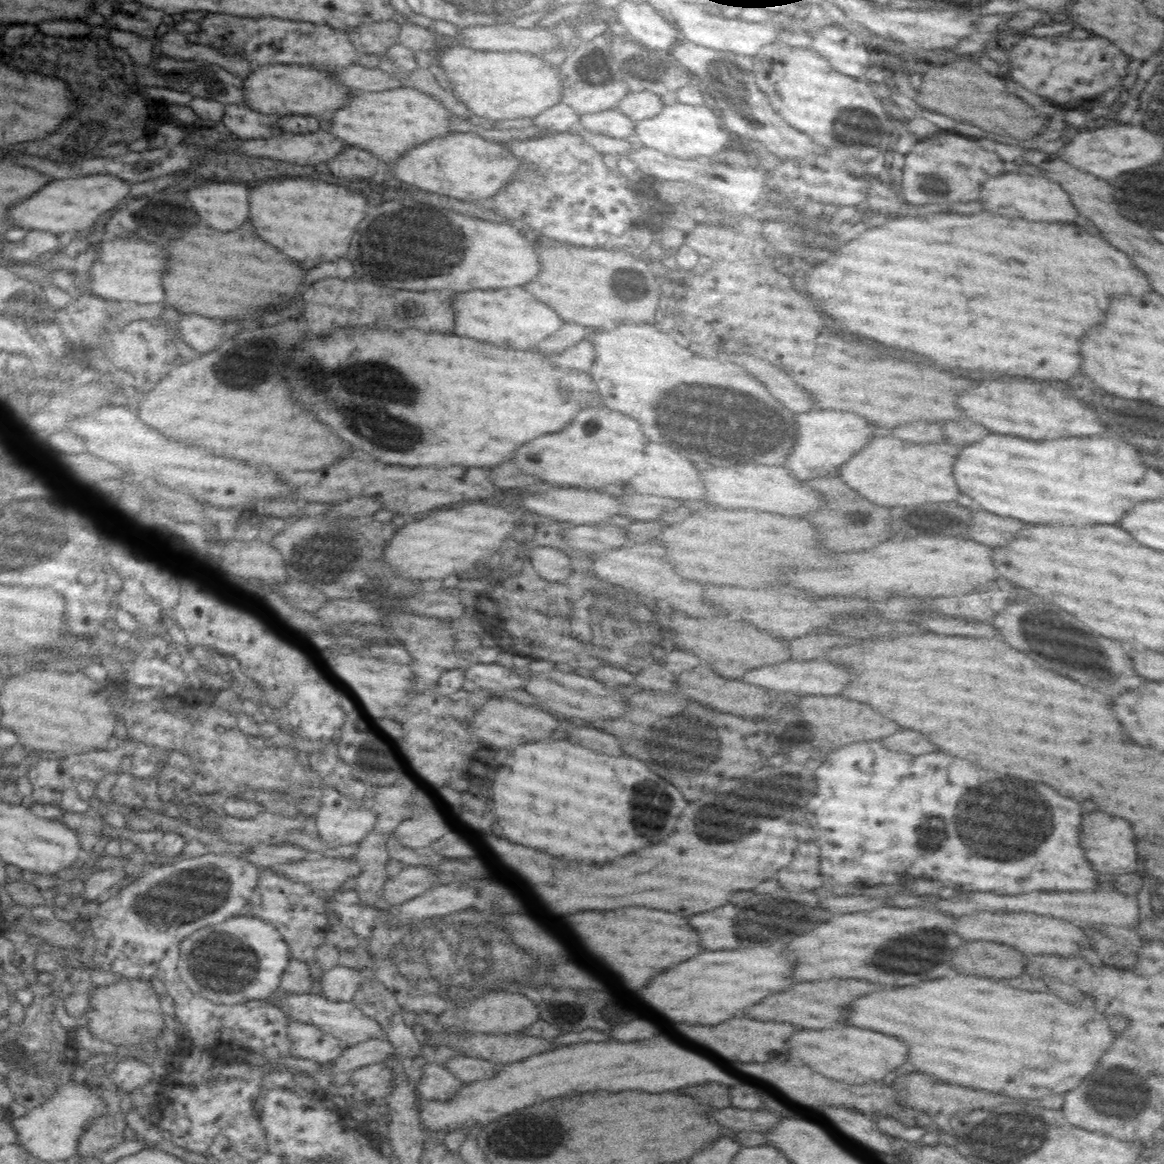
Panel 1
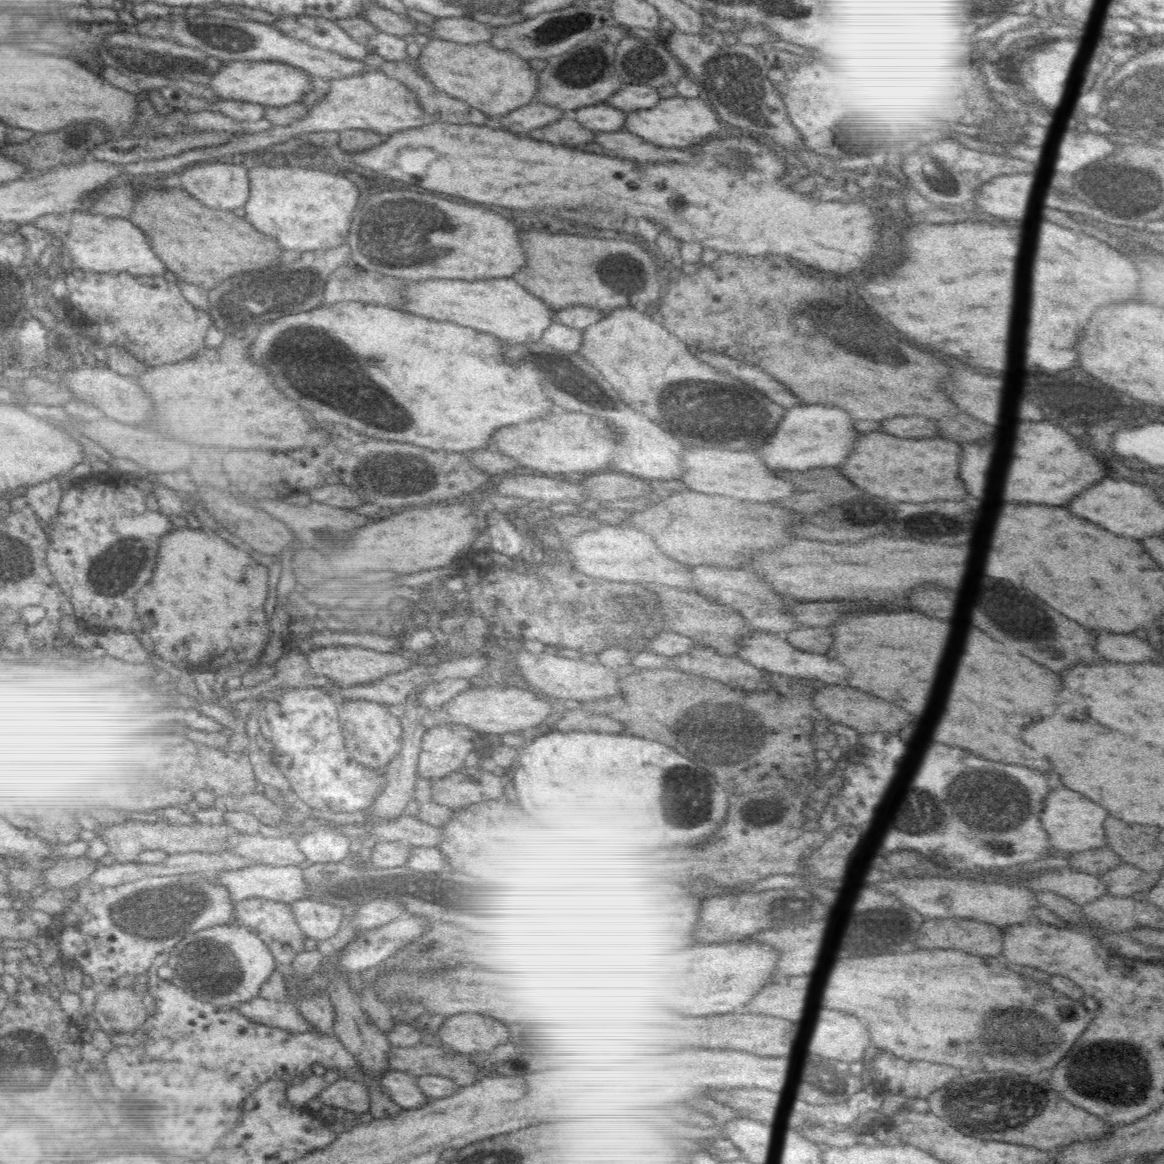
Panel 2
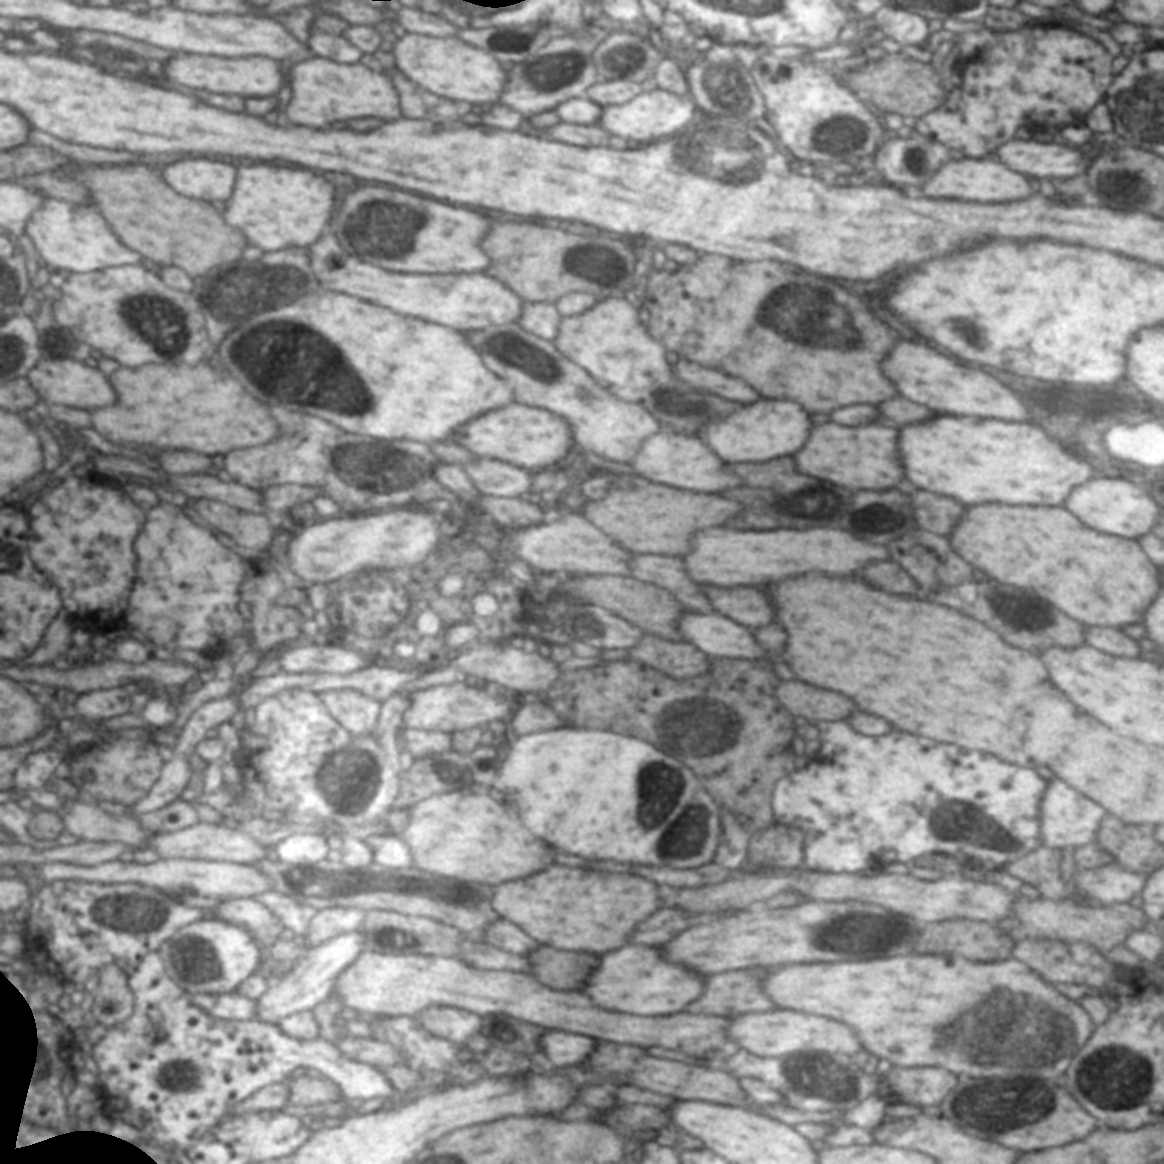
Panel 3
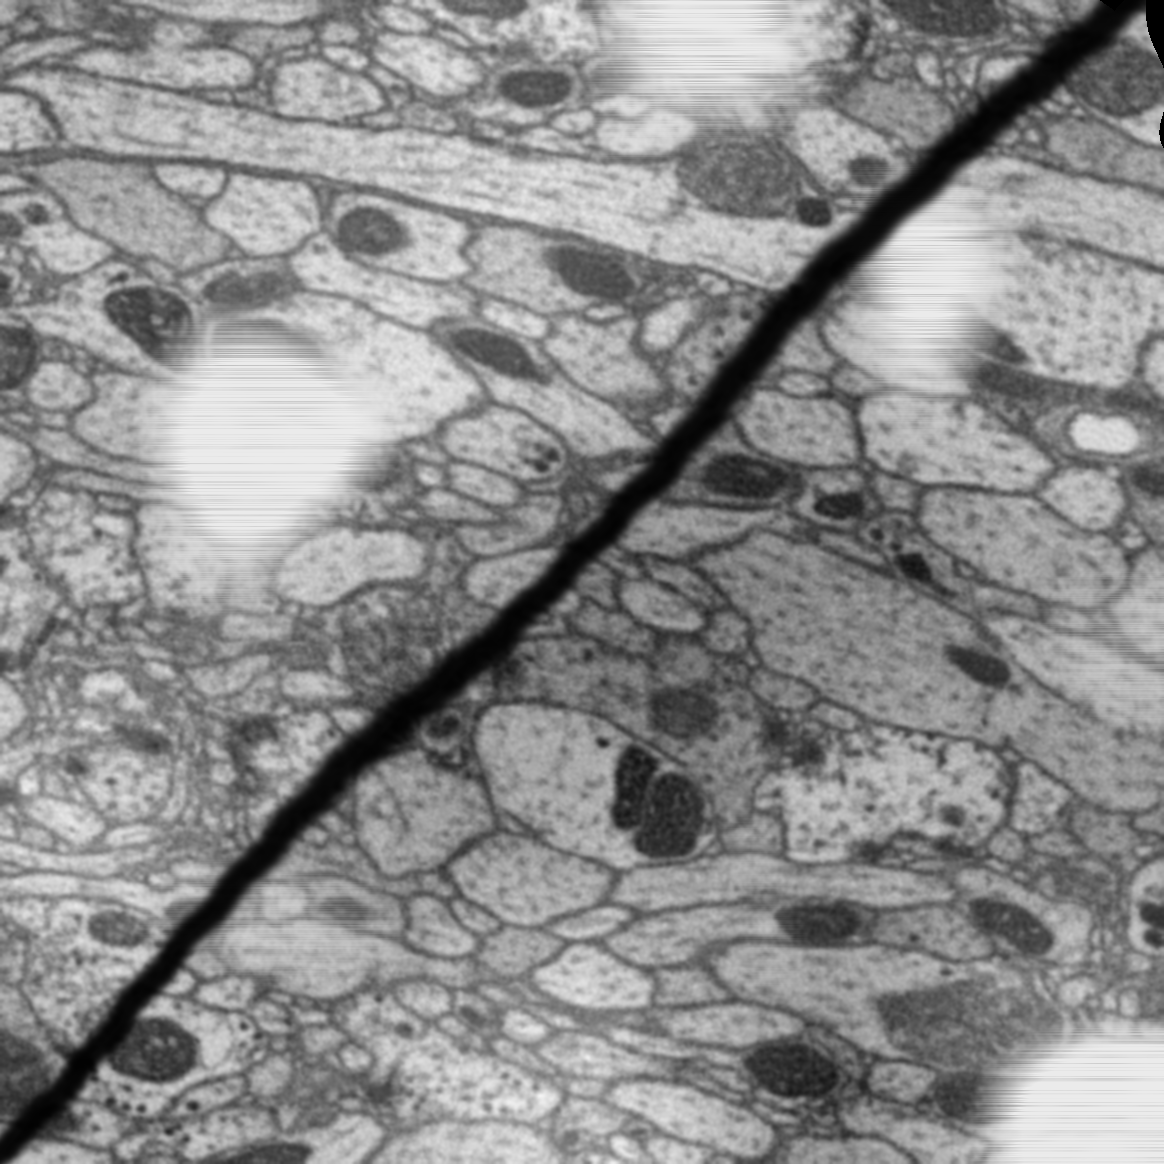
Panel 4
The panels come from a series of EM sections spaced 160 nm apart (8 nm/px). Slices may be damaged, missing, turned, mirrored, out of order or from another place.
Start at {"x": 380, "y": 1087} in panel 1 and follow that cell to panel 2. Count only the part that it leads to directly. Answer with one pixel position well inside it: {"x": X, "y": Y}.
{"x": 352, "y": 1095}

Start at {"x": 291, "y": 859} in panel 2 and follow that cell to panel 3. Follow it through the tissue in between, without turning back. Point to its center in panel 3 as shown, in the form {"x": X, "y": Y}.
{"x": 203, "y": 841}

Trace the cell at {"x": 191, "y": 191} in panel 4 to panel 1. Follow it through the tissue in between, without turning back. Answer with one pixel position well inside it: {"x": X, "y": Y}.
{"x": 224, "y": 206}

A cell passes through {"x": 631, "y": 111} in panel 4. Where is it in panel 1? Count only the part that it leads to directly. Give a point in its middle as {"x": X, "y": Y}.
{"x": 641, "y": 106}

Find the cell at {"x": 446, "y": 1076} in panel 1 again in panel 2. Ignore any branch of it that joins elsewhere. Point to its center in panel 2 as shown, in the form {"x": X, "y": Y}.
{"x": 404, "y": 1087}

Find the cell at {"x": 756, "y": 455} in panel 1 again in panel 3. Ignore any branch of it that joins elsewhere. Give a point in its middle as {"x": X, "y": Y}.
{"x": 611, "y": 342}

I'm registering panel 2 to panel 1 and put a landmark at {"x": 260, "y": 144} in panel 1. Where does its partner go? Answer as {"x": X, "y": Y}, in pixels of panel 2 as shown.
{"x": 269, "y": 136}

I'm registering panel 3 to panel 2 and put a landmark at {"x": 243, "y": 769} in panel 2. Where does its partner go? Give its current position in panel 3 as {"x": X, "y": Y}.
{"x": 239, "y": 768}

